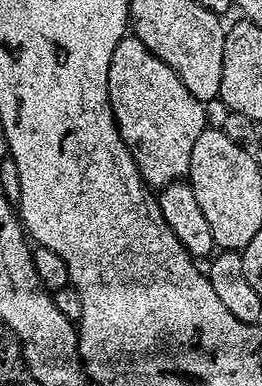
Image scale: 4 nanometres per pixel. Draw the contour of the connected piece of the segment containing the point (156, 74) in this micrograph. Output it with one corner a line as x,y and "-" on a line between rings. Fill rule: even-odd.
125,36
117,48
113,48
113,60
109,64
109,100
121,140
125,140
148,186
162,188
186,179
193,144
197,144
197,136
209,126
204,103
193,96
193,92
181,84
181,76
177,76
169,64
157,60
139,38

